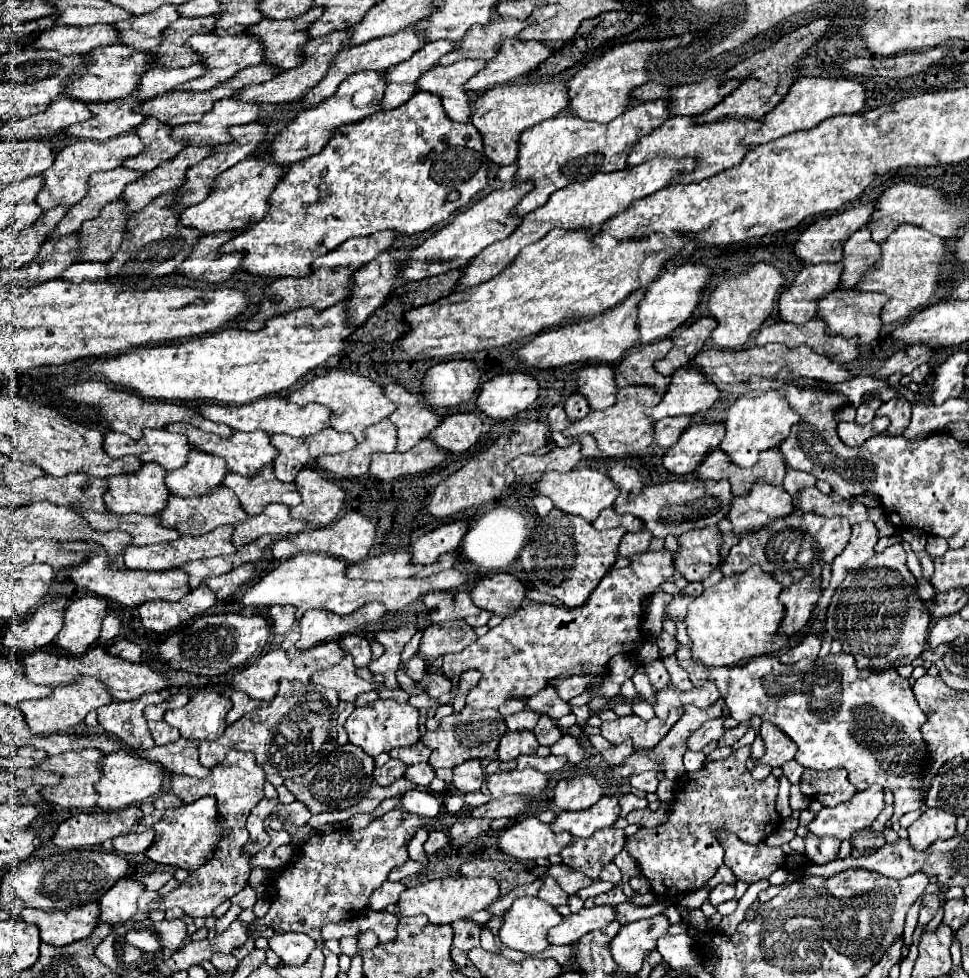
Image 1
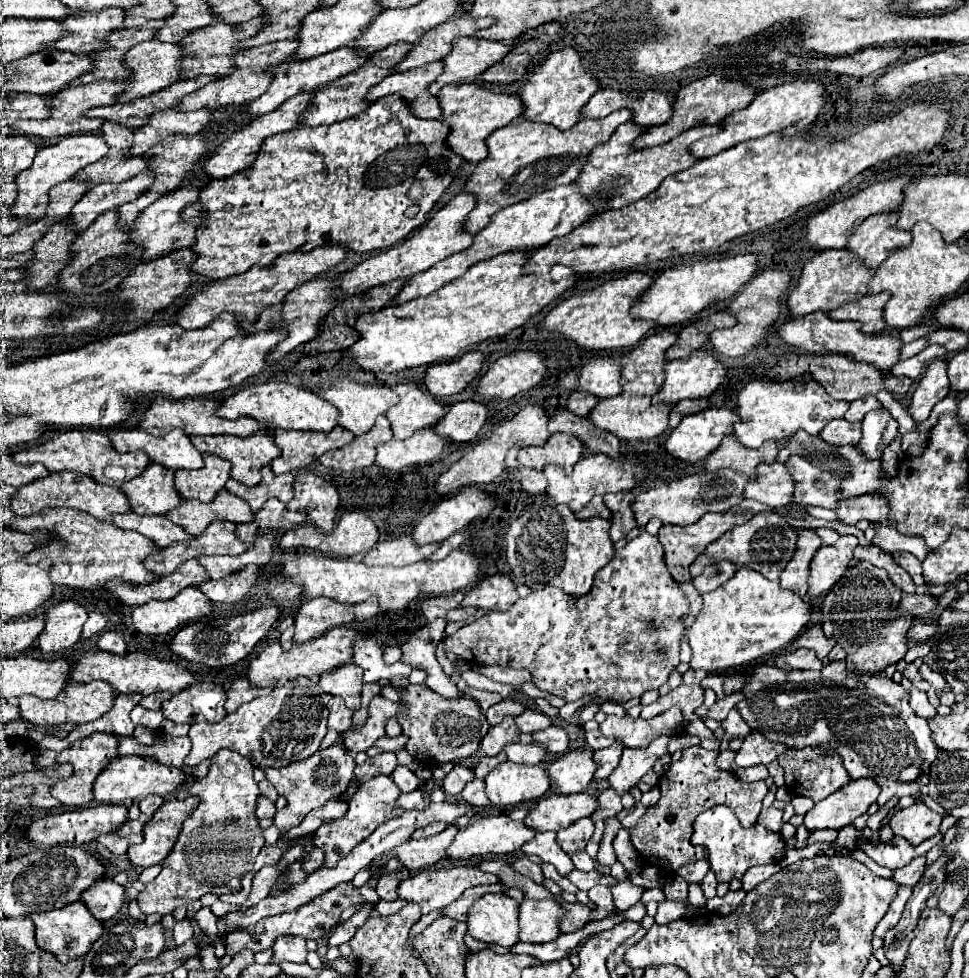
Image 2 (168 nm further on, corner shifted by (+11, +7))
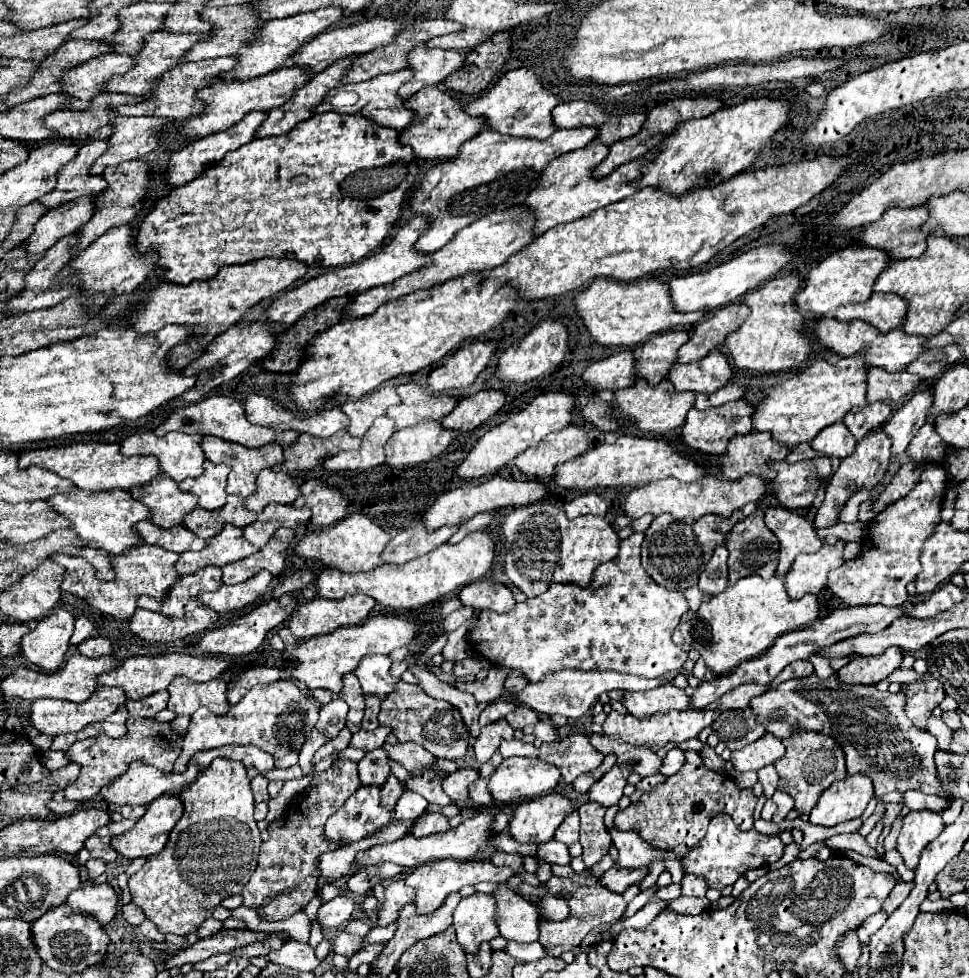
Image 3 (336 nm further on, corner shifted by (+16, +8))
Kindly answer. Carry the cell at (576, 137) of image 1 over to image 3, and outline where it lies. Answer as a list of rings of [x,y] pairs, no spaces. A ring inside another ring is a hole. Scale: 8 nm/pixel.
[[[576,127],[576,129],[556,129],[548,139],[512,139],[510,135],[496,135],[496,131],[480,131],[474,139],[466,141],[460,153],[444,163],[430,169],[420,185],[410,195],[410,207],[430,219],[430,229],[418,239],[416,249],[438,251],[444,247],[456,231],[474,223],[476,219],[488,215],[490,211],[500,211],[526,201],[530,191],[536,189],[540,173],[552,159],[586,147],[594,141],[596,129]]]

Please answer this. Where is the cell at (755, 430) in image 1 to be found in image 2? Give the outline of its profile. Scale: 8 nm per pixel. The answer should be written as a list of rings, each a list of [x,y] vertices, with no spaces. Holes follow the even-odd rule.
[[[811,376],[785,380],[785,382],[773,382],[773,380],[759,378],[759,380],[749,382],[739,392],[737,414],[741,416],[743,422],[735,424],[735,436],[747,448],[759,448],[765,440],[785,442],[799,430],[805,430],[805,432],[817,436],[831,420],[843,418],[847,408],[849,408],[849,402],[833,400],[825,392],[825,388]],[[799,382],[805,384],[803,392],[795,392],[795,384],[799,384]]]

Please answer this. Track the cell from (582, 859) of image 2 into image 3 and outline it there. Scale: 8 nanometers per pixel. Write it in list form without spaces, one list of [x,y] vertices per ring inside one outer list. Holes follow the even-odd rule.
[[[552,839],[550,843],[540,845],[538,855],[546,861],[546,863],[558,863],[558,865],[570,865],[572,855],[568,851],[568,847],[556,839]]]

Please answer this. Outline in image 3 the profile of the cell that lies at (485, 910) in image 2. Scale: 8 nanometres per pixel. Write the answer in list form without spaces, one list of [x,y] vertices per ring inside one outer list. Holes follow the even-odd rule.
[[[474,893],[464,897],[454,911],[454,929],[466,953],[474,953],[482,941],[496,939],[500,931],[496,927],[494,895]]]

